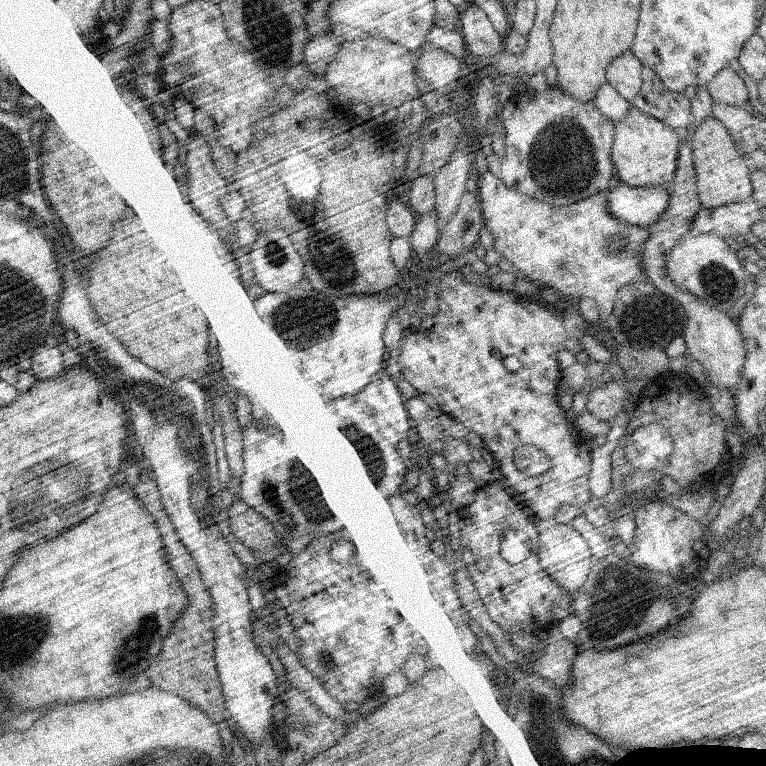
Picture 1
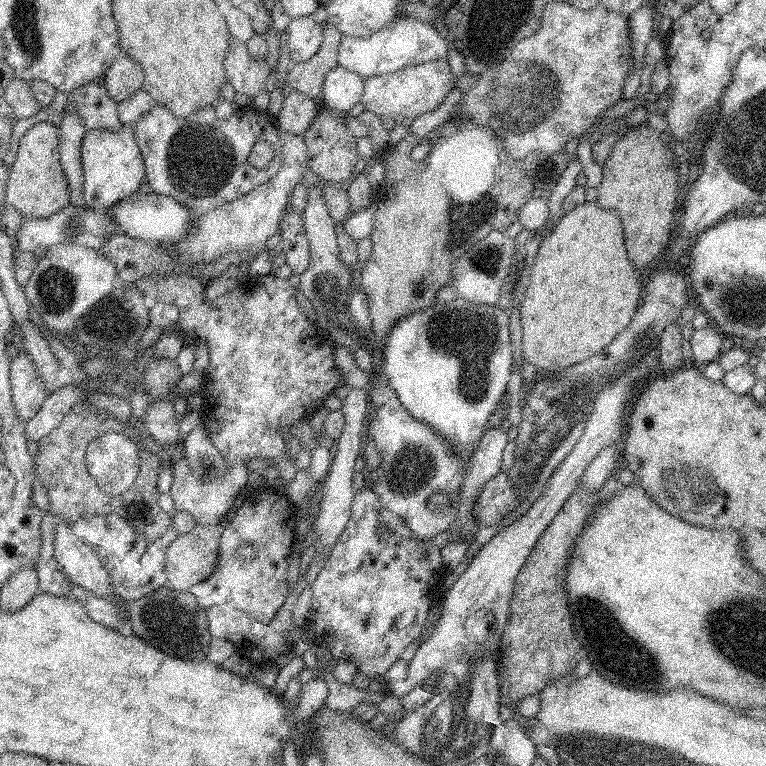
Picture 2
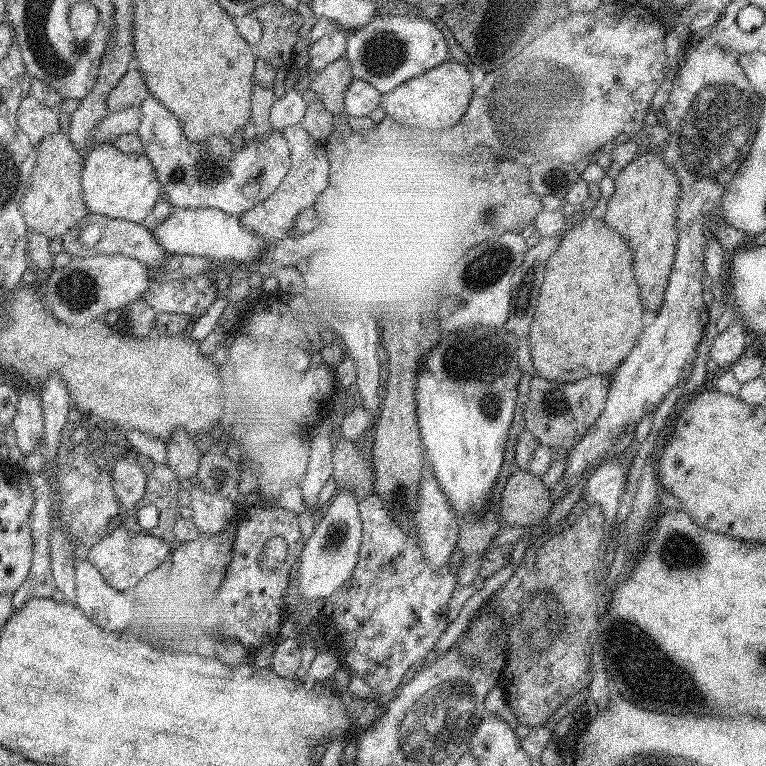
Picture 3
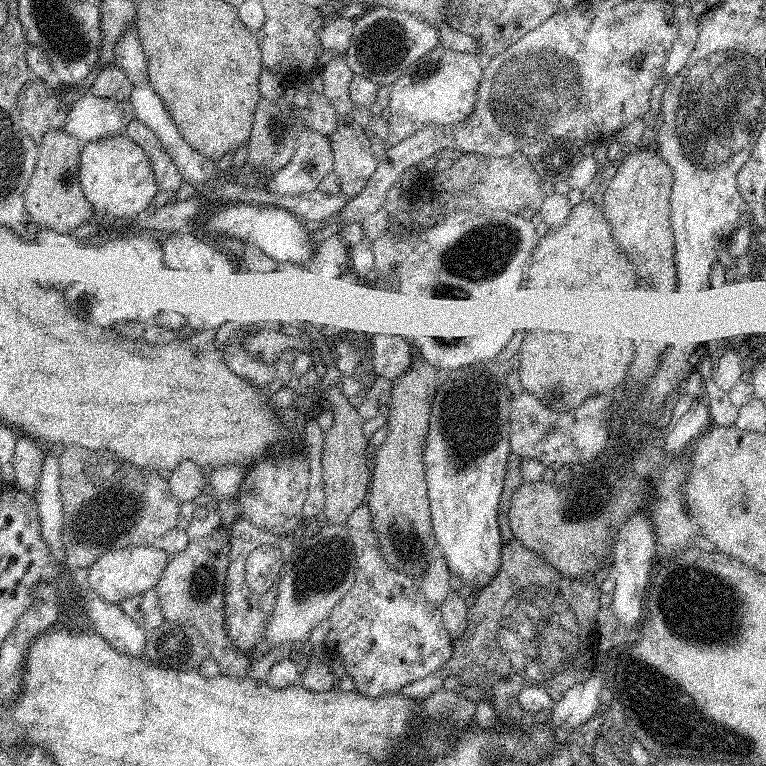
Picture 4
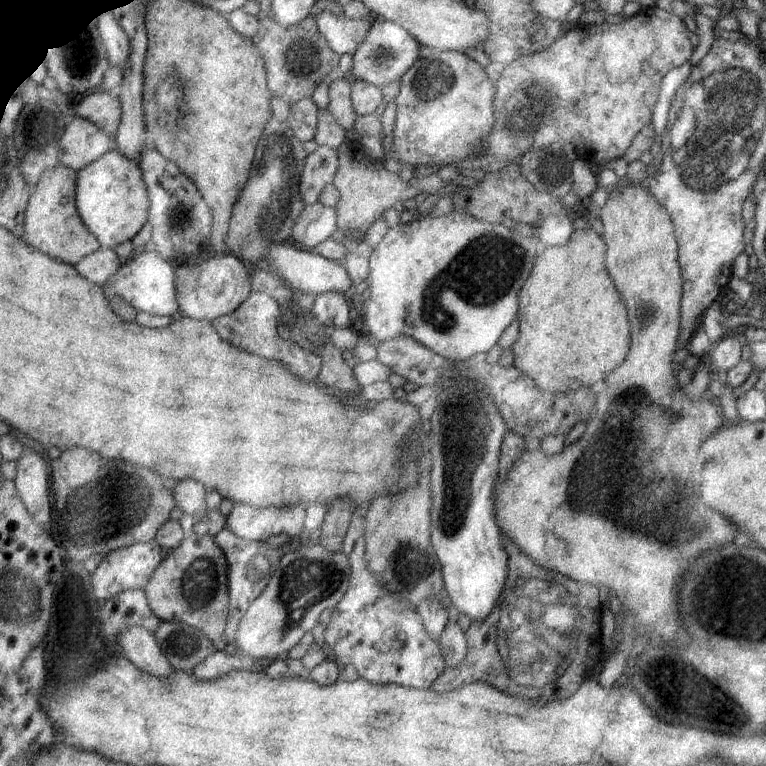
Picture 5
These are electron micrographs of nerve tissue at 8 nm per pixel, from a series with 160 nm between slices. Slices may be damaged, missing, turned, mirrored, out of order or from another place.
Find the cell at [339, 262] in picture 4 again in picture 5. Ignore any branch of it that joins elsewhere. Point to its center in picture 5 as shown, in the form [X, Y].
[332, 309]

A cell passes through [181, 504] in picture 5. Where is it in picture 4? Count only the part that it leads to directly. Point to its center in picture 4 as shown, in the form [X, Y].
[186, 481]

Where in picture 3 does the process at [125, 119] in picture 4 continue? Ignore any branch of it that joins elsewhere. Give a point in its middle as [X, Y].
[125, 122]

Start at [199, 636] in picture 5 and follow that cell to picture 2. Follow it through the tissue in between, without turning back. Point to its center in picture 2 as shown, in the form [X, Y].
[171, 621]

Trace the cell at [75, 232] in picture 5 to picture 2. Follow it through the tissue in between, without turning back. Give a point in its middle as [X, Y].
[35, 187]

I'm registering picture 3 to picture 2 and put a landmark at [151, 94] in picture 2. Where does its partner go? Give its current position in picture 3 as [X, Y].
[166, 101]

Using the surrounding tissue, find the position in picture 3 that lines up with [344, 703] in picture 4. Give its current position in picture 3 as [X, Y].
[345, 694]

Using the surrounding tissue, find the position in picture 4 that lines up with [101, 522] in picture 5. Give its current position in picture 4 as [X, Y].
[100, 534]

